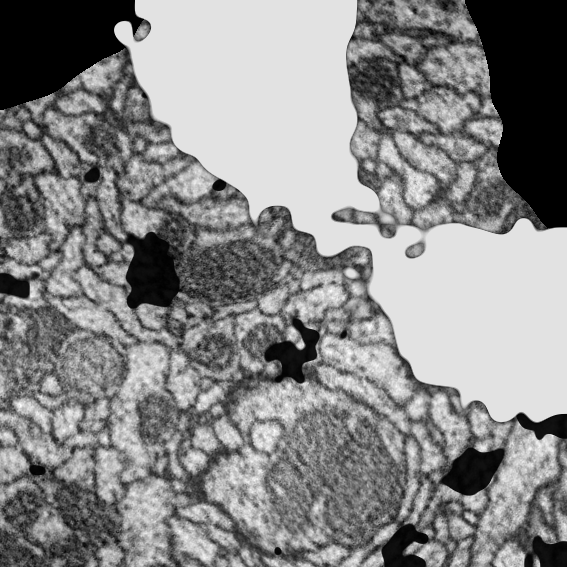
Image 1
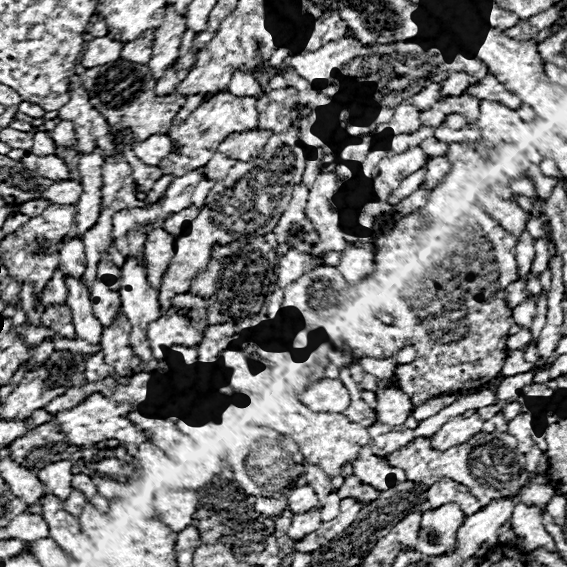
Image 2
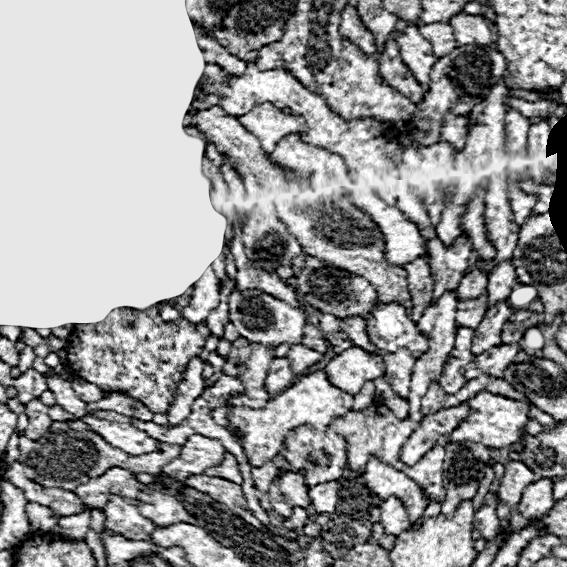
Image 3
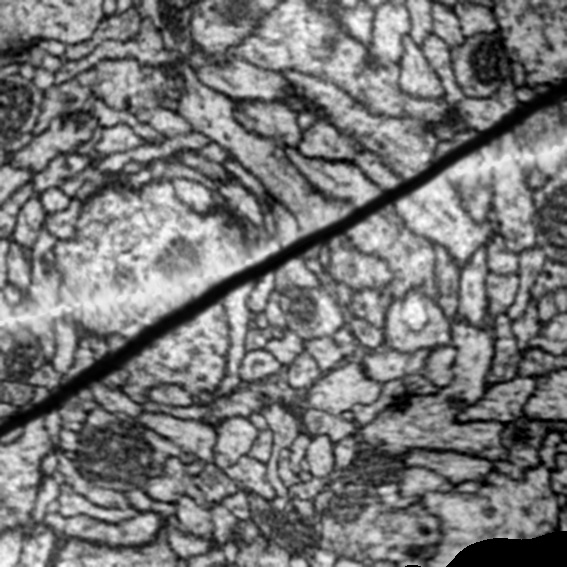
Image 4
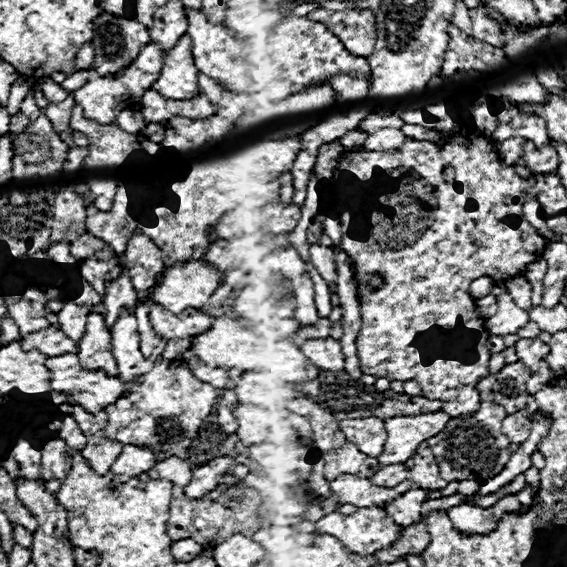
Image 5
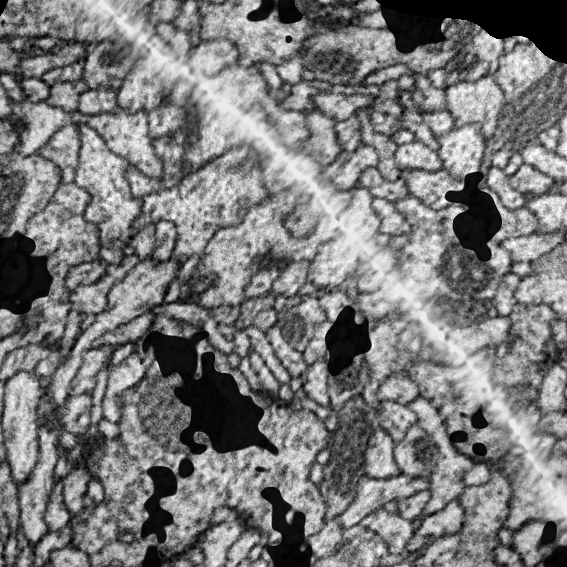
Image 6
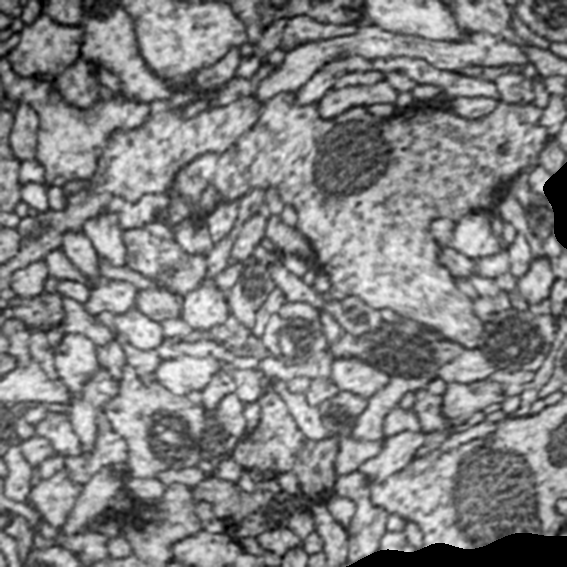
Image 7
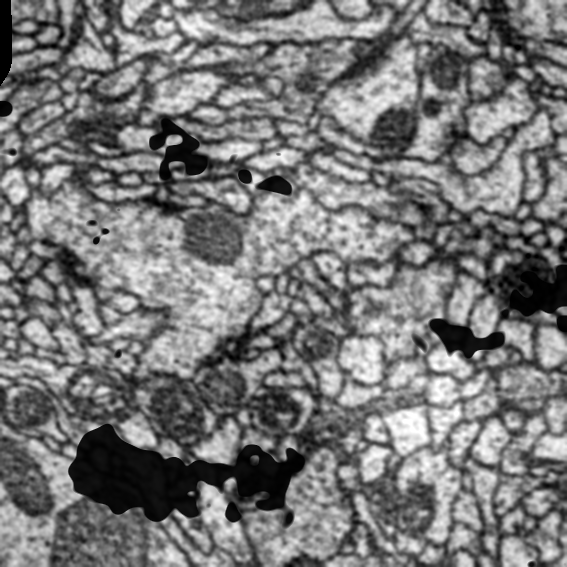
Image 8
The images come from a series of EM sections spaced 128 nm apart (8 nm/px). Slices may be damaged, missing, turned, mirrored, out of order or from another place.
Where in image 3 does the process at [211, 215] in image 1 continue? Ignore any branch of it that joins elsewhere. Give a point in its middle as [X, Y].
[342, 237]

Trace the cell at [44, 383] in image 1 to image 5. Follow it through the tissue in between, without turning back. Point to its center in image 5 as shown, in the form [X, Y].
[224, 409]

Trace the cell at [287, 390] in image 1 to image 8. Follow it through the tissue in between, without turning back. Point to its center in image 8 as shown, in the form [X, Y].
[201, 262]

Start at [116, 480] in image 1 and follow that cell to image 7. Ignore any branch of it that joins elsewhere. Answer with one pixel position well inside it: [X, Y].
[351, 375]

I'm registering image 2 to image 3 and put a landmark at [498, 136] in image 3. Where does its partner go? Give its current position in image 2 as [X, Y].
[81, 138]

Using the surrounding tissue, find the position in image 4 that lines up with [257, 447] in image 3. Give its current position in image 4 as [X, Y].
[285, 429]

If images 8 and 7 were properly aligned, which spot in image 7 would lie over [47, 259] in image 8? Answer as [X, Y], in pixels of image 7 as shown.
[514, 184]

